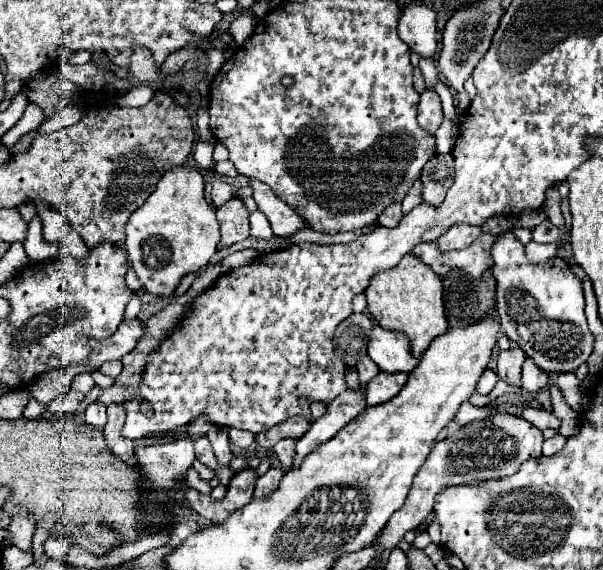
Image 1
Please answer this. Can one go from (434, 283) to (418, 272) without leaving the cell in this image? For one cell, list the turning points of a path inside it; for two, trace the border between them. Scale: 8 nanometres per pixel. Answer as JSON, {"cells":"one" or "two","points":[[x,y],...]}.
{"cells":"one","points":[[424,284]]}

